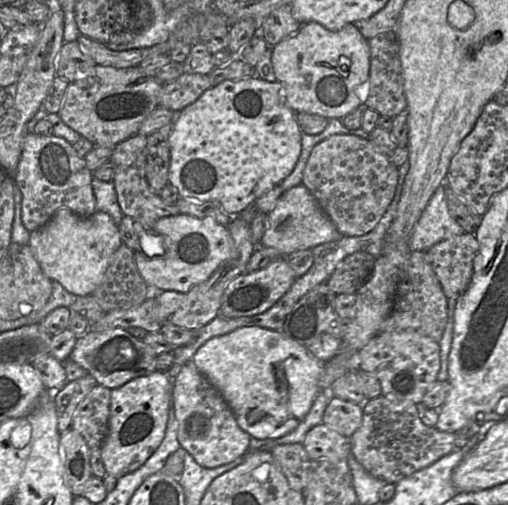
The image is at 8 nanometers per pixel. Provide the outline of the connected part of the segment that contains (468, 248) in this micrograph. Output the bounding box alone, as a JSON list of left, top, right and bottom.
[426,233,479,300]

